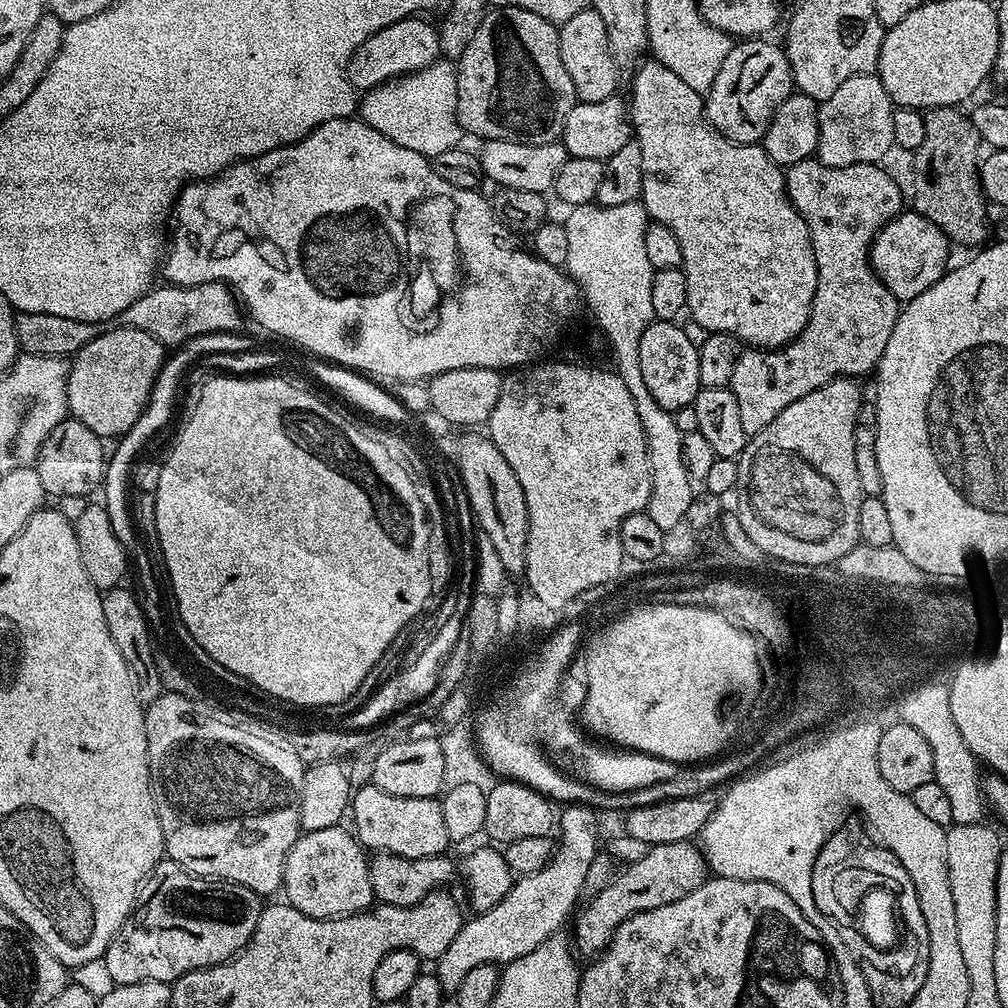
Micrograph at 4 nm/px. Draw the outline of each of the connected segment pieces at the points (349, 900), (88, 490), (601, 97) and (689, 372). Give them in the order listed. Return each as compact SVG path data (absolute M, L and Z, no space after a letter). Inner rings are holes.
M337 826L313 832L301 831L294 846L290 846L290 854L286 854L283 899L310 918L333 920L373 907L369 857L364 845L345 828Z
M66 418L46 434L46 442L42 442L42 450L34 465L38 478L42 478L42 486L49 497L59 498L66 494L78 494L91 497L92 491L99 489L104 482L106 467L105 441L90 426L82 426L82 422Z
M590 6L583 8L578 14L574 14L574 18L559 25L559 29L562 66L566 66L566 74L570 74L570 82L574 82L577 101L581 104L606 102L606 98L617 95L618 69L610 50L606 25L602 23L602 18L598 18L596 11Z
M671 320L652 321L652 325L642 334L640 345L638 346L638 362L642 362L642 379L646 382L650 394L654 394L654 402L658 402L658 406L665 408L667 412L679 413L679 408L695 405L696 395L700 392L700 379L698 378L698 354L700 349L697 341L691 340L682 329L679 323Z

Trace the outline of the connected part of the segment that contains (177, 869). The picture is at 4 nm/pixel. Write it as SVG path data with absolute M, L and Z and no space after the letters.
M167 858L156 865L138 896L139 903L128 915L128 921L118 930L102 957L117 985L138 982L162 982L171 985L172 981L194 970L213 968L215 964L231 960L248 945L262 911L262 898L254 890L223 880L210 880L207 876L195 876Z

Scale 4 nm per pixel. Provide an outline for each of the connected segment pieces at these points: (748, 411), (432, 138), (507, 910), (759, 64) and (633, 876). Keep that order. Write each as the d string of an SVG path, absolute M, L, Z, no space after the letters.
M809 158L787 165L784 190L788 193L788 201L792 203L794 210L798 210L798 214L802 214L810 230L810 242L818 270L818 286L814 290L810 318L802 334L780 348L749 347L741 351L738 366L734 366L734 378L730 387L738 402L742 430L746 430L749 438L766 430L766 426L770 426L770 422L774 422L774 418L778 418L778 414L782 414L782 410L790 406L790 402L806 398L806 394L826 386L831 380L861 378L867 372L868 375L875 373L886 350L886 342L890 342L890 334L894 334L894 322L900 316L902 307L901 301L890 294L890 290L886 290L884 283L876 277L876 271L870 263L872 239L902 211L900 188L884 166L855 164L835 168L820 163L819 159Z
M438 58L434 63L411 72L408 76L398 76L388 80L377 88L367 89L358 104L358 116L369 124L378 134L386 134L390 142L398 146L406 146L406 150L414 150L429 158L442 154L442 150L450 150L461 143L462 129L458 118L458 78L455 63L450 59Z
M587 806L565 807L558 816L558 828L559 832L561 831L560 844L558 840L552 858L546 867L529 876L519 877L513 883L510 891L502 898L502 902L498 902L485 912L476 912L473 915L473 920L465 919L461 923L458 934L454 934L454 942L450 942L450 946L446 946L446 950L434 964L434 974L446 994L454 994L458 990L462 978L466 978L466 974L470 974L470 970L474 970L474 966L482 966L483 964L506 965L512 960L530 954L530 950L538 950L538 946L542 946L542 942L546 942L551 936L555 936L561 931L560 923L568 915L570 915L569 917L573 915L574 909L577 907L576 899L582 896L584 892L586 870L590 870L590 862L594 862L598 851L596 816L597 813Z
M744 38L733 43L714 77L714 86L706 93L704 115L727 140L754 144L763 141L778 106L782 106L793 91L790 62L783 47L779 43L771 44L768 38Z
M683 840L682 842L670 842L669 844L654 844L649 847L646 854L642 854L638 858L638 862L628 864L621 867L613 876L601 892L595 893L591 897L592 900L584 909L579 909L576 920L576 940L574 936L574 948L581 957L595 957L603 952L604 948L610 942L610 938L614 934L614 930L626 918L630 918L639 912L646 910L654 910L658 906L666 906L670 902L678 902L678 898L686 898L686 894L690 894L694 890L698 890L698 886L702 886L710 879L710 869L707 860L704 859L703 851L695 843Z

